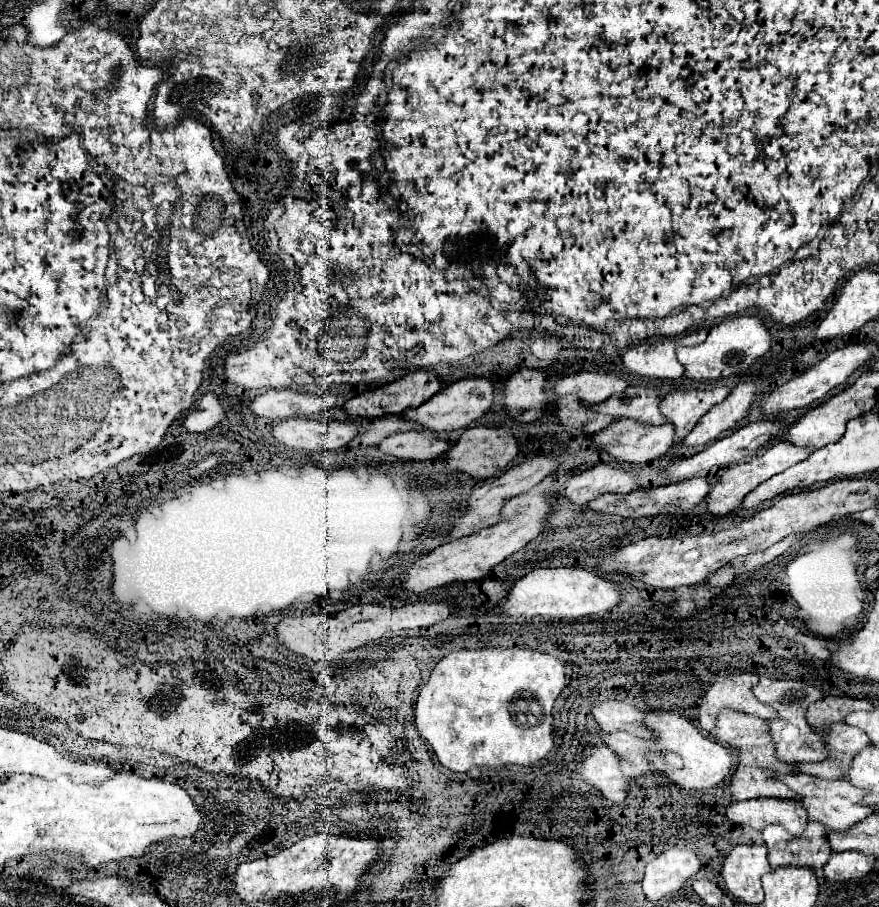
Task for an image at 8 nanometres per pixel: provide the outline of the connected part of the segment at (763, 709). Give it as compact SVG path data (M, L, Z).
M753 673L727 675L715 681L703 697L703 703L699 709L699 725L707 733L713 733L717 717L723 709L757 715L761 719L775 719L777 711L765 703L759 703L753 697L753 685L757 685L757 681L759 677Z

